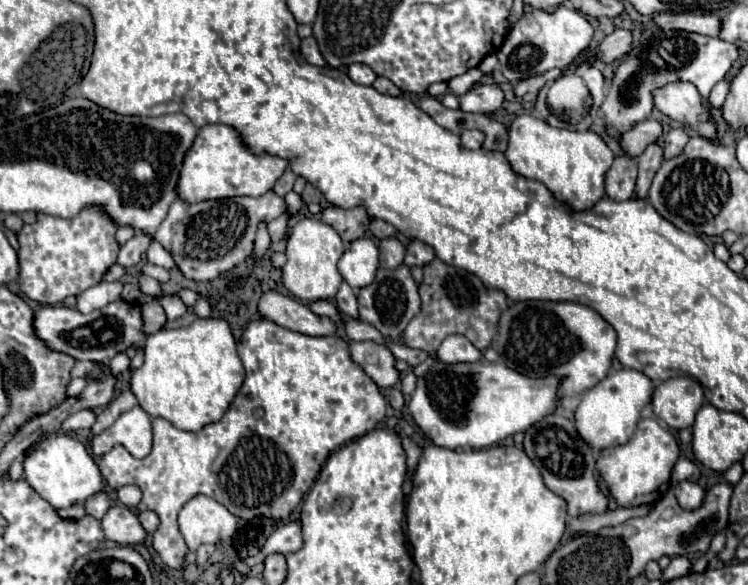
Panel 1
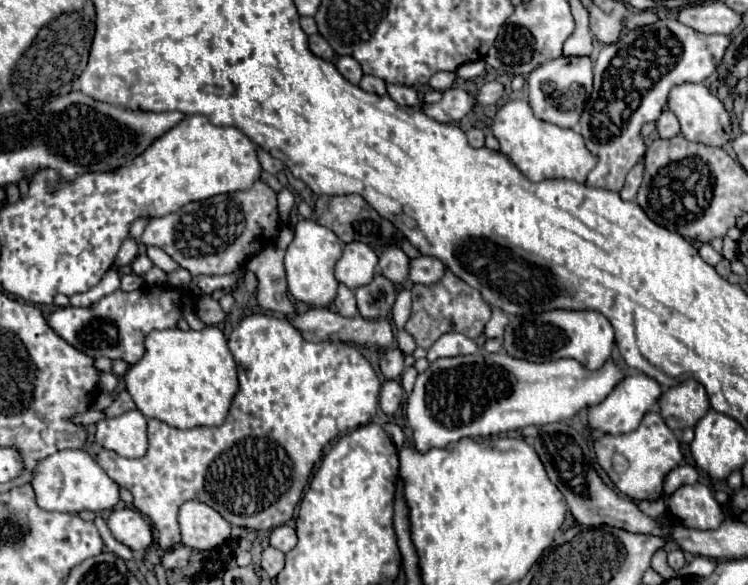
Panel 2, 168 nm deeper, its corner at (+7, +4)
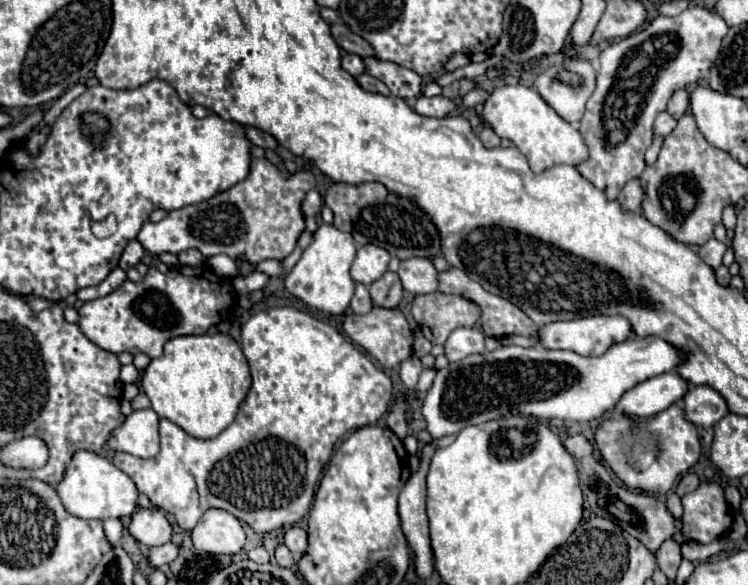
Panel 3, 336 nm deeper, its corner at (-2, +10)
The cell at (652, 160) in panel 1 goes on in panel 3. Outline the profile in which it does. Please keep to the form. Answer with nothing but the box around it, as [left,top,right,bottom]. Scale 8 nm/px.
[618,180,644,212]

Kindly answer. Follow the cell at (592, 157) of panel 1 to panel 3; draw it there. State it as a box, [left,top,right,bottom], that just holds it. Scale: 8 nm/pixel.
[482,84,588,172]

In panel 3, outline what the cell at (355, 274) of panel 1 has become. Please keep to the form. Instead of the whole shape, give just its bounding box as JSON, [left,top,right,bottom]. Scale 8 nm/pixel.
[350,244,390,286]

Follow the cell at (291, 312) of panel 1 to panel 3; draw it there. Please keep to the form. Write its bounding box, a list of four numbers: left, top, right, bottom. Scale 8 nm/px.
[344,308,414,370]

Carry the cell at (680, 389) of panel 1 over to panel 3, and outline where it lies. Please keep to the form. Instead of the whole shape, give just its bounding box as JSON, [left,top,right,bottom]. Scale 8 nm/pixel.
[684,386,730,428]

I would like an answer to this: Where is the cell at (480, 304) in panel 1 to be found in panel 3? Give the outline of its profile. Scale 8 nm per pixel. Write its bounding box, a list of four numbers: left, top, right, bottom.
[412,292,480,344]

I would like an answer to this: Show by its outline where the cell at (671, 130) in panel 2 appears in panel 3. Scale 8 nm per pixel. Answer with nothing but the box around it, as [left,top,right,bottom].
[666,88,690,120]

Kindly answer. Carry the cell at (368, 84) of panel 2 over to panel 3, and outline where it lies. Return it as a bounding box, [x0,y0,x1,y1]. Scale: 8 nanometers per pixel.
[356,74,390,96]

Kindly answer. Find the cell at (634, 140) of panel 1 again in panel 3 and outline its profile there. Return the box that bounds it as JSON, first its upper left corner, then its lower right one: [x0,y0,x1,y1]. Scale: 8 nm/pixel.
[654,112,676,136]

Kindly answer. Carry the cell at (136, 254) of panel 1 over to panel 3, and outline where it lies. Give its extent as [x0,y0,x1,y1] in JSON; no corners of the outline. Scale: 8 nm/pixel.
[120,240,144,272]

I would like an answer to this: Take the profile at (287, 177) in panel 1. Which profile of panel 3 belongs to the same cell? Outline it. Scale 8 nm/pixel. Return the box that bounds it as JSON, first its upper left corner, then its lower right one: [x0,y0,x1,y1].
[244,128,276,148]

